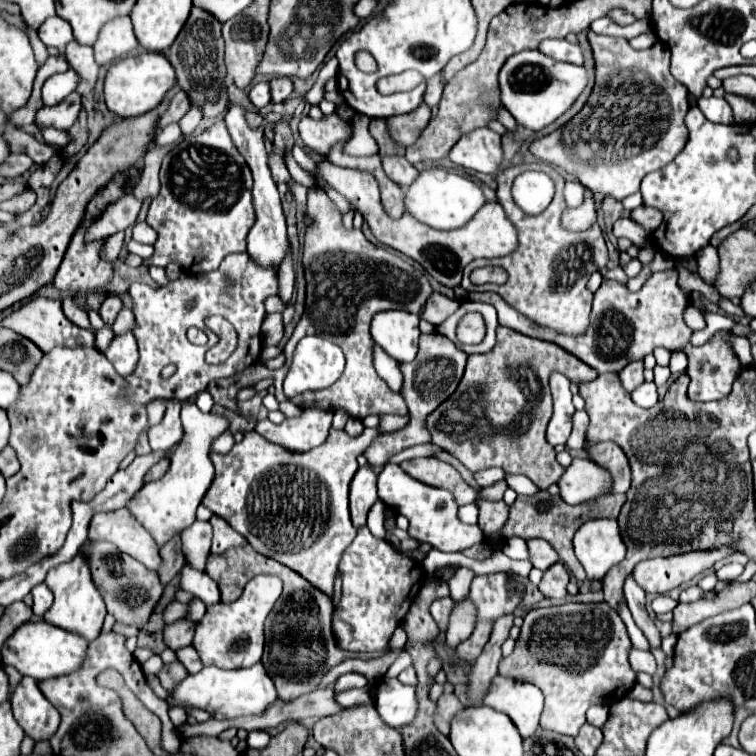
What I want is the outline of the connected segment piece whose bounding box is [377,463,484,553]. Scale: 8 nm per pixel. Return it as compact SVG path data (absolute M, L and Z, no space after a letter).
M388 463L384 466L377 477L377 494L380 501L384 501L394 513L408 517L410 521L408 535L418 539L420 543L430 543L440 551L454 553L454 551L464 551L476 543L482 543L484 539L482 529L478 525L466 525L458 519L456 515L458 505L454 503L448 491L436 489L412 479L399 465Z

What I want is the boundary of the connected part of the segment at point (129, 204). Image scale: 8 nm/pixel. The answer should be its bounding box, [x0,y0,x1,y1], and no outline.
[86,183,142,239]

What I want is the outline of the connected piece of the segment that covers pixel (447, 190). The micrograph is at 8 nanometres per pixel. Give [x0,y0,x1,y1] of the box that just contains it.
[406,167,486,231]

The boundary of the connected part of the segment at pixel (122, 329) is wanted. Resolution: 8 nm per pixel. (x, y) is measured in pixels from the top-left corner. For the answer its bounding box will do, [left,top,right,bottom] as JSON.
[112,309,136,333]

